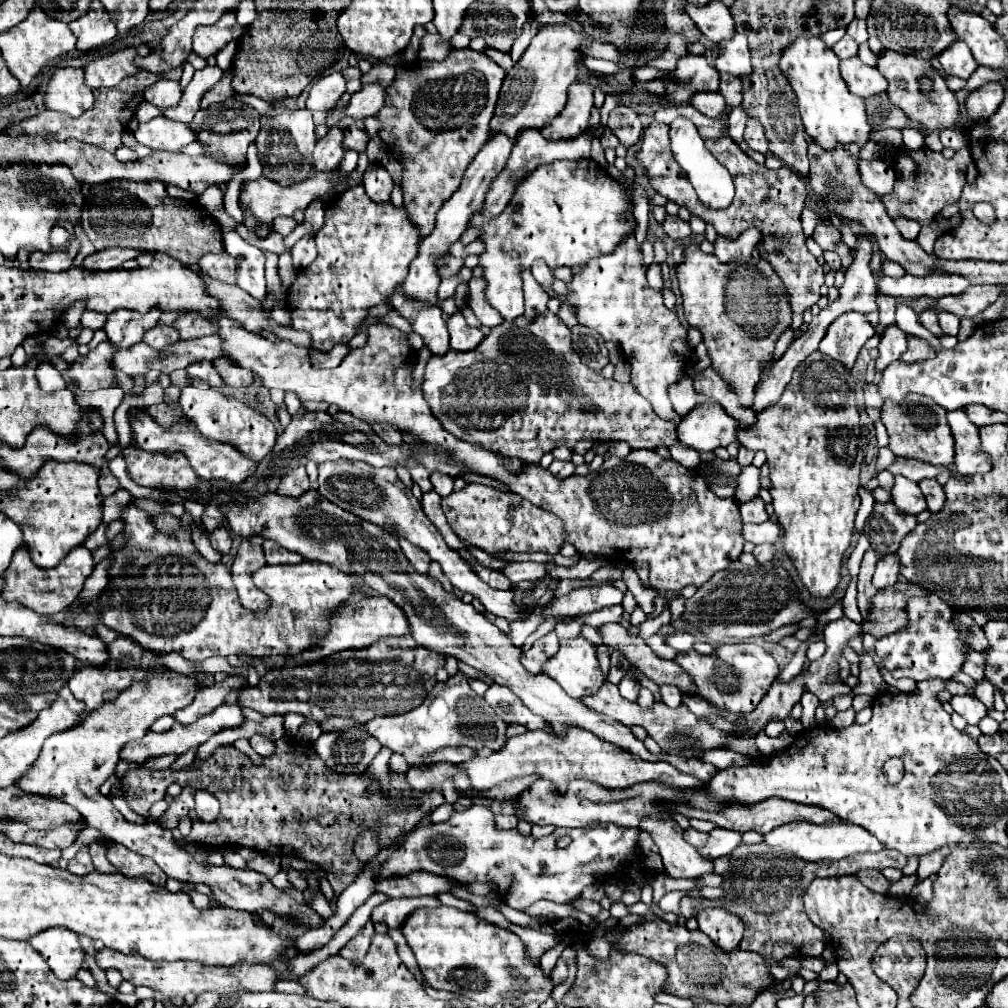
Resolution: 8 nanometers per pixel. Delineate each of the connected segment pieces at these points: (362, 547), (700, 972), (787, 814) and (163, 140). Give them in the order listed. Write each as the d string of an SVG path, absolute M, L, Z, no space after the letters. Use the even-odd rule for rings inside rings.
M308 490L298 498L282 496L282 494L266 494L258 500L250 500L246 506L246 512L240 512L240 508L232 506L232 508L224 508L224 514L226 514L232 530L242 538L262 534L266 528L266 532L270 534L270 540L276 540L280 546L286 546L288 550L298 552L306 560L316 560L316 562L332 564L344 572L354 570L354 572L362 574L366 578L366 584L372 590L376 590L380 596L388 596L392 602L396 602L398 606L404 608L404 612L408 614L408 620L410 620L412 636L420 646L424 646L428 650L436 650L436 652L446 654L446 656L454 656L460 662L466 662L466 664L474 666L476 670L482 670L494 682L512 688L514 694L520 696L520 700L534 714L542 716L556 734L564 736L570 728L584 728L584 730L590 730L592 734L596 734L600 740L612 742L614 746L630 752L632 756L638 756L638 758L648 760L648 762L664 760L664 762L672 764L674 768L678 768L680 772L700 778L702 782L708 782L716 774L716 768L712 764L704 764L704 762L676 756L676 754L664 754L664 752L652 754L652 752L648 752L646 746L624 724L620 724L612 718L604 718L604 716L596 714L594 710L588 710L576 698L568 698L568 694L564 694L562 686L556 680L548 678L546 674L536 674L536 676L528 674L524 670L524 666L520 664L522 650L516 648L514 644L504 642L504 639L509 639L509 637L501 632L497 626L490 624L490 622L484 622L486 618L478 616L470 604L464 604L464 602L460 602L460 598L446 594L440 582L426 580L424 576L414 572L408 558L404 558L398 540L392 534L388 534L384 528L380 528L376 524L370 524L370 522L342 510L340 506L336 506L330 500L326 500L324 496L320 496L318 490ZM422 600L426 600L424 606L428 606L428 608L422 608L422 604L420 604Z
M646 914L646 922L628 928L614 944L624 950L632 950L656 962L662 962L668 968L666 992L682 998L704 996L724 1006L730 1000L736 1002L736 1006L750 1006L758 990L772 984L772 978L768 976L768 966L764 964L760 954L752 954L740 948L732 952L720 950L699 929L692 931L678 923L666 924L654 914Z
M768 798L756 806L740 806L740 804L732 804L726 806L722 812L718 814L710 814L704 810L690 810L686 806L680 808L680 814L684 814L686 818L700 818L700 820L710 820L716 826L728 828L728 830L738 830L738 832L748 832L754 830L758 834L766 834L770 830L774 830L776 826L788 824L788 822L812 822L812 824L824 824L824 822L842 822L842 818L836 818L836 814L830 814L828 810L820 808L820 806L808 806L808 804L798 804L798 802L788 802L782 798Z
M158 116L146 124L140 124L134 130L134 136L140 144L148 148L168 150L168 152L178 152L186 144L198 140L198 134L194 134L194 130L190 130L188 124L168 120L166 116Z

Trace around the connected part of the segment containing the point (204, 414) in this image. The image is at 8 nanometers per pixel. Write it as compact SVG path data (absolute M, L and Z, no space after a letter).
M192 386L184 388L182 410L206 438L232 444L232 446L236 446L236 450L240 450L246 458L252 458L254 462L262 460L268 454L268 450L272 450L274 440L278 436L276 426L264 414L252 410L250 406L242 404L240 400L236 400L232 396L226 398L224 394L220 394L212 388L206 388L206 390L192 388Z

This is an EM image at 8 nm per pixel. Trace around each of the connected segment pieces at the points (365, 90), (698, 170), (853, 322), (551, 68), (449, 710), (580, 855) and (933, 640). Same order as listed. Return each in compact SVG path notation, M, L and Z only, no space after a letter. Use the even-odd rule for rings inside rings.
M380 82L364 84L362 90L358 90L358 94L352 94L352 100L346 106L346 110L330 114L328 128L330 126L348 128L352 122L378 114L378 110L384 106L384 98L388 96L388 88L390 86L382 86Z
M676 118L670 124L670 140L672 140L672 154L676 158L676 162L682 166L682 170L686 172L690 184L694 186L698 198L702 204L706 204L708 208L720 210L720 208L728 208L732 204L734 198L734 184L732 184L732 176L730 172L706 150L704 140L700 138L696 126L688 120L688 118Z
M848 312L836 318L836 322L832 322L824 340L820 342L820 352L834 360L844 362L846 368L852 368L860 348L872 336L874 336L874 328L866 320L866 316Z
M544 24L536 32L522 58L504 78L504 86L500 90L496 112L490 124L492 134L504 132L510 138L516 138L518 130L542 128L564 108L568 86L574 84L580 74L580 44L582 36L568 24Z
M456 672L444 684L438 684L426 696L426 700L418 708L414 708L414 710L410 710L406 714L398 714L398 716L376 716L374 720L364 722L364 724L362 722L356 722L354 718L326 718L324 722L320 722L320 728L322 728L322 732L340 732L340 730L346 730L346 728L360 728L366 734L372 734L374 738L378 738L382 746L390 748L392 752L402 754L408 760L410 766L418 766L426 756L432 756L436 750L446 748L446 746L450 746L450 748L468 746L472 750L482 750L482 748L500 750L504 746L504 742L506 742L508 724L495 713L494 709L482 697L478 696L476 692L472 692L472 688L468 686L468 676L464 676L462 672Z
M473 805L464 812L454 812L450 820L442 824L428 824L412 832L404 840L400 850L396 850L378 872L360 874L338 896L334 916L326 920L322 928L314 932L308 930L300 938L296 938L296 946L300 946L300 954L312 954L312 950L320 950L322 946L326 946L332 940L332 934L340 926L344 926L350 914L374 894L372 880L376 876L404 876L414 870L426 870L464 884L490 882L498 888L500 900L520 912L526 912L536 900L552 900L558 904L574 902L586 886L604 882L606 878L614 878L614 874L620 874L624 864L630 864L630 870L624 872L626 876L618 878L636 882L640 886L652 886L656 876L634 876L640 862L640 854L636 854L634 842L638 842L638 836L626 836L624 827L615 824L591 824L580 830L556 828L550 836L544 838L522 836L517 829L498 830L494 826L494 814L490 809ZM562 834L568 834L572 838L570 852L552 852L556 848L554 844L558 836Z
M936 594L914 596L908 600L906 608L908 608L910 624L876 642L878 658L894 678L912 678L916 682L928 678L950 680L952 674L960 672L960 666L964 662L964 648L966 648L966 644L958 636L958 630L950 624L950 616L954 608Z

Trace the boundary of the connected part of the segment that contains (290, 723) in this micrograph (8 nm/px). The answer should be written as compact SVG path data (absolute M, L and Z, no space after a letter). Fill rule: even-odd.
M290 713L286 715L284 719L285 719L284 721L285 731L291 733L292 735L296 735L300 726L302 725L306 718L299 714Z

